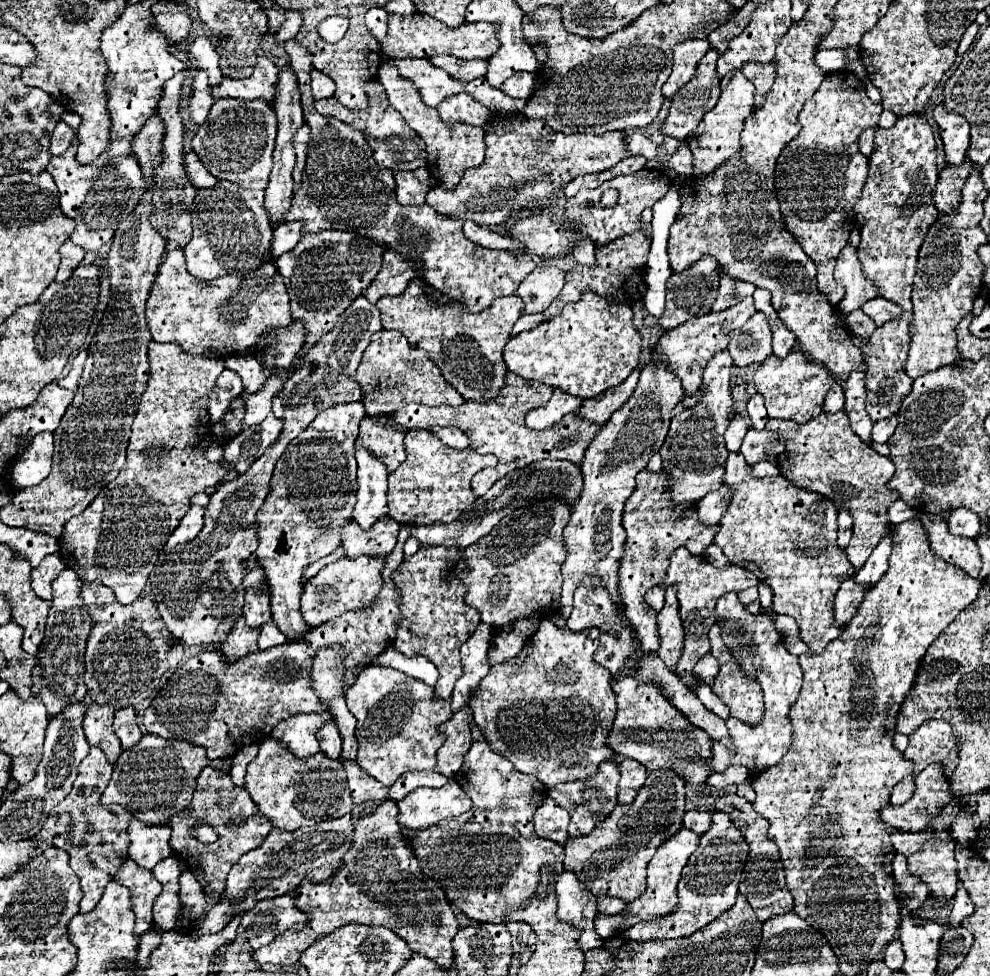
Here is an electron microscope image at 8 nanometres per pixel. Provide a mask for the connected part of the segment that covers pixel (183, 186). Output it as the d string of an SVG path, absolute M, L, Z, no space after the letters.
M179 72L175 74L163 90L163 98L159 102L159 112L161 118L165 122L165 138L163 138L163 166L155 172L155 194L153 194L153 216L151 216L151 224L155 230L159 230L167 240L175 240L177 244L185 246L191 240L191 202L197 196L197 190L191 186L187 174L185 174L185 166L183 166L183 124L179 118L179 90L183 86L183 80L187 78L187 72Z

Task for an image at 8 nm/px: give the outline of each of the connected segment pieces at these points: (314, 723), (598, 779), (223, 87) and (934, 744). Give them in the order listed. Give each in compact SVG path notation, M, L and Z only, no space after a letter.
M329 712L291 716L291 718L285 718L283 722L279 722L275 726L275 730L271 732L271 736L279 738L283 744L287 744L289 752L293 752L295 756L305 758L305 756L319 752L319 742L315 738L315 734L327 720L331 720Z
M609 760L599 766L599 772L593 778L565 782L549 790L549 796L571 814L569 838L579 838L583 834L589 834L601 820L605 820L611 814L611 810L617 806L617 784L619 784L619 768L615 766L615 762Z
M259 56L255 72L249 78L233 80L233 78L223 76L221 84L211 88L211 96L213 98L243 98L243 100L263 98L269 104L273 104L277 72L279 68L271 62L271 58Z
M927 720L909 736L909 746L903 752L915 764L913 776L919 774L925 766L941 762L945 766L947 778L951 778L959 756L955 748L955 738L951 736L951 726L941 720Z

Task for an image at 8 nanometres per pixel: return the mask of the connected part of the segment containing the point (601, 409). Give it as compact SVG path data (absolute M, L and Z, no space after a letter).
M633 370L631 376L625 382L621 382L619 386L603 392L603 394L597 394L593 400L591 398L583 400L583 404L579 408L579 416L587 418L589 422L595 422L595 424L605 424L611 418L611 414L627 402L627 398L635 390L637 378L639 378L639 370Z

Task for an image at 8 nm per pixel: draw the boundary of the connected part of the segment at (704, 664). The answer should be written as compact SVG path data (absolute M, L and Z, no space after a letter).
M707 654L707 656L703 656L697 664L695 664L695 674L705 682L705 684L713 684L713 680L717 678L717 674L719 674L719 664L717 664L717 660L711 656L711 654Z

